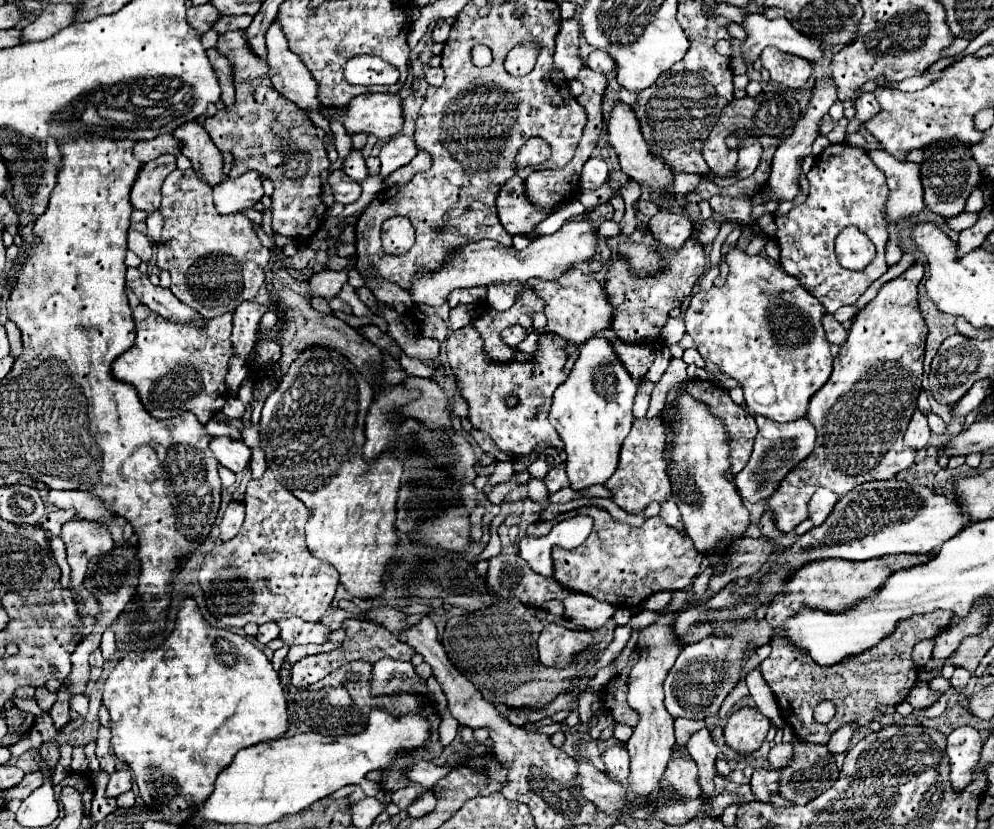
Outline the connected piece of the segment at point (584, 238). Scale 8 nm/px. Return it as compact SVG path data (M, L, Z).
M565 222L561 230L551 236L535 238L525 250L517 252L513 246L505 248L493 240L481 240L467 244L465 248L451 254L451 258L441 266L439 272L421 272L415 276L411 286L413 302L423 302L429 306L441 306L447 302L447 296L455 288L471 286L489 286L493 282L525 282L529 278L553 280L561 276L575 262L587 262L593 258L597 248L597 230L591 222Z

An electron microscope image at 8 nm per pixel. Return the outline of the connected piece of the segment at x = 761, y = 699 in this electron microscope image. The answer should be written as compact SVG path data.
M755 668L753 672L747 674L745 682L747 682L747 686L749 686L749 692L751 692L757 708L759 708L761 712L765 712L765 716L773 722L773 726L783 728L783 726L785 726L785 720L781 718L779 708L777 708L777 702L773 700L773 692L769 692L769 686L765 684L761 672Z

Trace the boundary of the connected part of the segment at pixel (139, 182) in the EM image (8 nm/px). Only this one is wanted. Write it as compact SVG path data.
M163 154L157 160L147 162L131 190L131 204L143 212L157 210L161 204L161 184L175 168L177 166L173 154Z

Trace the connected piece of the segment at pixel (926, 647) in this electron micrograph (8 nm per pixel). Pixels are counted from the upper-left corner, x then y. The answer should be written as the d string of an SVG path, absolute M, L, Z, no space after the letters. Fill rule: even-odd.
M931 638L931 640L921 640L921 642L917 642L917 646L915 646L915 650L913 650L913 660L915 660L917 666L925 666L925 664L929 662L931 652L933 652L933 646L935 646L935 640L933 640L933 638Z

